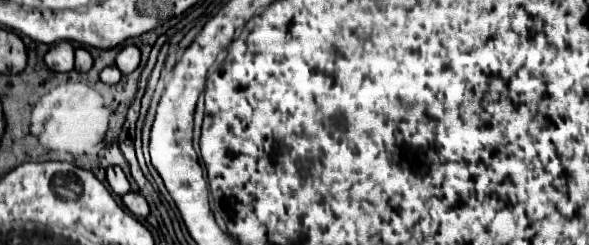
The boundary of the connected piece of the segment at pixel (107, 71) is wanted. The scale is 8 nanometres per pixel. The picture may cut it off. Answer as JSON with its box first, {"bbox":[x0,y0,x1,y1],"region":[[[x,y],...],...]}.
{"bbox":[100,64,122,84],"region":[[[112,64],[112,66],[106,66],[106,68],[100,72],[100,80],[102,80],[104,84],[118,84],[120,78],[122,78],[122,74],[120,74],[120,70],[118,70],[114,64]]]}

